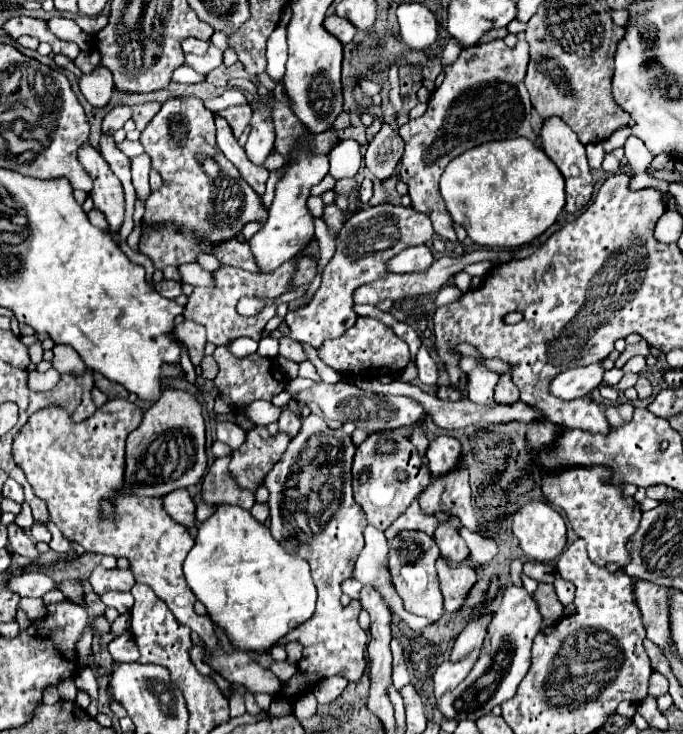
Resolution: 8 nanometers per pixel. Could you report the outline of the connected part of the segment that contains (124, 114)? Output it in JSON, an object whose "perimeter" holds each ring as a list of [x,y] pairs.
{"perimeter":[[[116,104],[114,108],[108,110],[108,114],[104,116],[104,122],[102,122],[102,134],[106,136],[114,136],[116,130],[120,130],[124,126],[124,122],[132,116],[130,108],[124,106],[124,104]]]}

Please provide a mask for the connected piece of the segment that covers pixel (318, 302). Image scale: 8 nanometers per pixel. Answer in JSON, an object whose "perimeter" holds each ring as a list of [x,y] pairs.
{"perimeter":[[[382,204],[372,206],[368,210],[356,212],[342,226],[336,238],[336,254],[326,264],[322,272],[322,284],[316,290],[310,304],[300,310],[286,314],[286,324],[290,328],[290,338],[298,342],[308,342],[314,348],[320,348],[324,340],[340,338],[348,328],[352,328],[358,320],[354,312],[354,290],[362,284],[370,284],[374,280],[384,278],[388,272],[388,260],[400,254],[404,248],[428,244],[434,236],[434,228],[428,216],[422,216],[406,206]]]}

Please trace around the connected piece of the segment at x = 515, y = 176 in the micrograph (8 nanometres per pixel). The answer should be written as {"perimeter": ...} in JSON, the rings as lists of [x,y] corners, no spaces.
{"perimeter":[[[528,138],[494,140],[460,154],[446,166],[440,178],[440,192],[454,222],[466,228],[474,244],[488,248],[516,248],[532,242],[556,222],[566,202],[564,176],[560,174],[558,166],[544,154],[544,150]]]}

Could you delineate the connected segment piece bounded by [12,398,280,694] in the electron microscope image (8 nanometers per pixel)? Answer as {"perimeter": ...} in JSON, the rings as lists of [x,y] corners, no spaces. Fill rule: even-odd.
{"perimeter":[[[128,398],[108,400],[82,424],[74,424],[62,408],[50,406],[28,420],[14,440],[12,454],[16,464],[26,472],[34,492],[46,500],[50,518],[66,538],[76,540],[86,552],[128,558],[136,582],[152,586],[156,596],[172,608],[176,620],[200,634],[210,652],[214,652],[208,662],[220,670],[228,682],[244,684],[248,692],[274,694],[280,688],[280,680],[246,652],[228,656],[224,650],[218,650],[220,642],[212,630],[212,620],[194,612],[196,596],[182,574],[182,562],[194,546],[194,538],[188,530],[164,512],[161,497],[122,494],[124,442],[140,424],[140,418],[142,410]],[[100,500],[114,502],[112,515],[100,518]]]}

